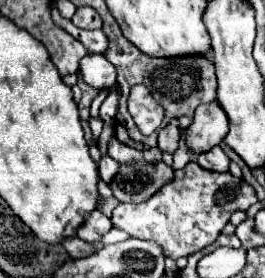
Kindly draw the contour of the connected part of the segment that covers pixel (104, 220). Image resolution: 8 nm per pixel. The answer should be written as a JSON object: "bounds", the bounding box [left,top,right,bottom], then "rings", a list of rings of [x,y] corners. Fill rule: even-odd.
{"bounds":[76,210,112,242],"rings":[[[94,210],[86,216],[84,224],[76,230],[76,236],[86,242],[98,242],[100,236],[104,236],[112,228],[112,222],[108,216],[104,216],[100,210]]]}

